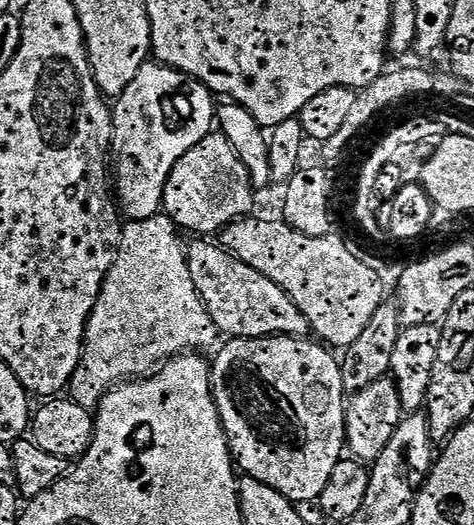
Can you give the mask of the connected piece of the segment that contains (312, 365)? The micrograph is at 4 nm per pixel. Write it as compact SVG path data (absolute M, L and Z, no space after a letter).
M237 337L226 343L228 345L216 355L215 361L213 357L210 362L211 390L236 466L246 476L273 487L273 491L281 491L281 495L285 495L290 501L296 503L302 503L302 501L318 502L319 497L325 491L325 483L329 483L329 475L333 475L333 467L337 467L337 463L344 460L347 444L347 411L343 388L343 370L336 354L330 348L324 347L314 340L297 337Z

